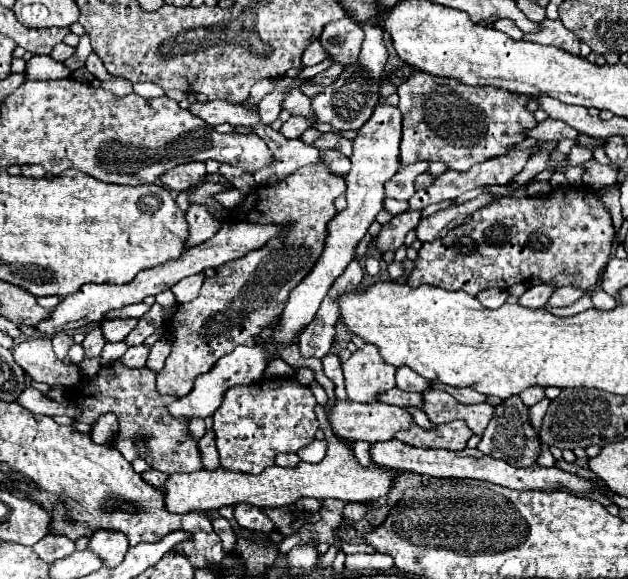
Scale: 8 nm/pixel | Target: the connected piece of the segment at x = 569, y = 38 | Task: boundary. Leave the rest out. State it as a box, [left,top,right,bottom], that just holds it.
[525,20,579,56]

